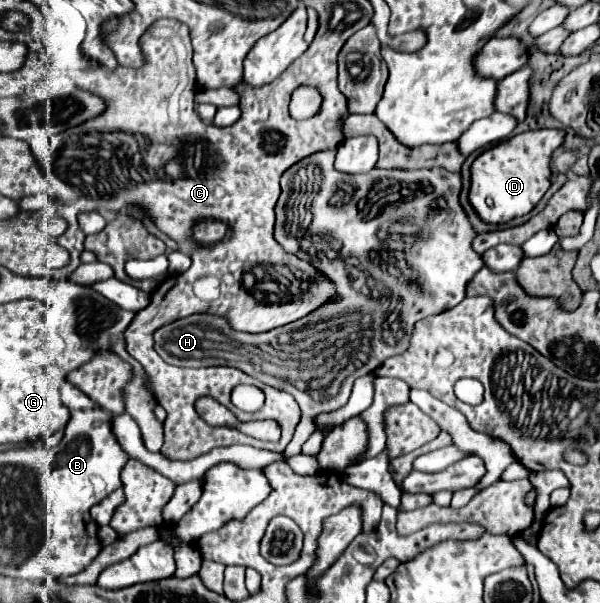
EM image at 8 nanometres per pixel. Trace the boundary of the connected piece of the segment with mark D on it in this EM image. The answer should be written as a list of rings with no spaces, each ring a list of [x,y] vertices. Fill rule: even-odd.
[[[539,129],[505,139],[485,149],[471,165],[469,203],[485,223],[507,223],[515,217],[529,213],[549,189],[551,179],[551,153],[561,147],[563,131]]]

